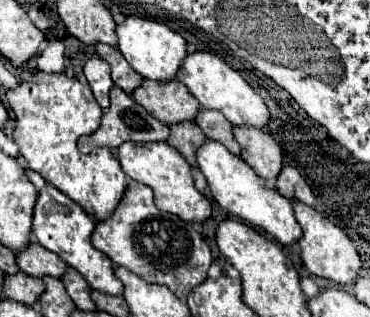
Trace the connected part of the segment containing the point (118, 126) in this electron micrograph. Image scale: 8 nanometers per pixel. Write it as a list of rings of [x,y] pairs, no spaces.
[[[113,88],[111,90],[111,106],[109,110],[103,114],[103,122],[101,128],[91,136],[91,146],[93,148],[119,148],[119,144],[123,142],[165,142],[169,136],[169,126],[155,120],[149,112],[145,112],[131,96],[127,96],[125,92],[121,92],[121,88]]]

